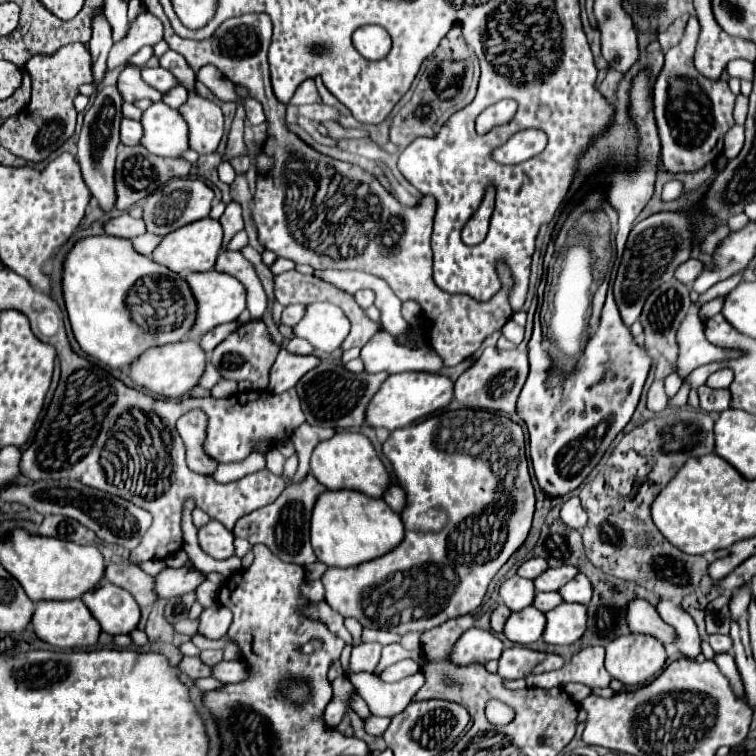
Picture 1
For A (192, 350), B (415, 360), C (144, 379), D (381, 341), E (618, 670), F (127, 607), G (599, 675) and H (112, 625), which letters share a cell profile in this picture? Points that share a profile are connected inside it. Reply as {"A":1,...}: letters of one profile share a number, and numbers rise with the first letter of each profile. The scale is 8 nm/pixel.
{"A":1,"B":2,"C":1,"D":2,"E":3,"F":4,"G":5,"H":4}

